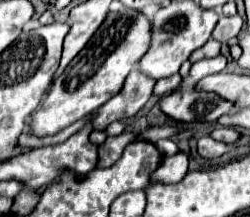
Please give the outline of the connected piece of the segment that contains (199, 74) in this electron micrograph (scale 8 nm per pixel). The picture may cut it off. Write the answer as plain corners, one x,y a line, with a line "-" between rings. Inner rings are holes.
223,55
195,63
189,75
181,81
181,85
159,101
161,111
177,123
193,123
193,121
215,123
231,109
231,105
221,101
215,93
197,91
195,85
207,75
221,73
225,69
225,63
227,61

